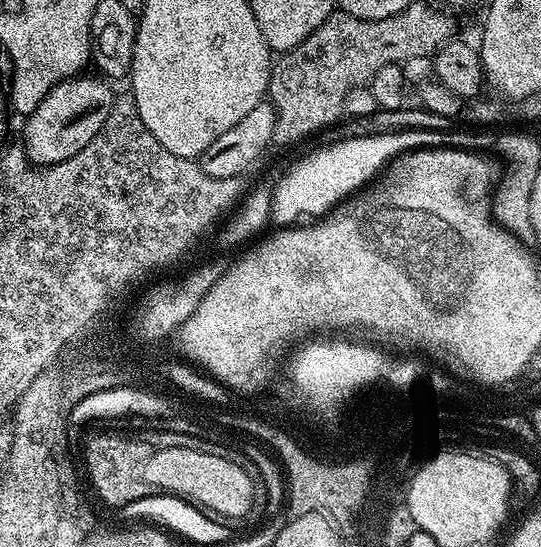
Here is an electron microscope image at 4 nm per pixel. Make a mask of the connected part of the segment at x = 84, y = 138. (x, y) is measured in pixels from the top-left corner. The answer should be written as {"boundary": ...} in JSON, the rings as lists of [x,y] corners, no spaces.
{"boundary":[[[87,75],[71,76],[53,86],[41,106],[26,117],[24,124],[27,125],[23,128],[21,144],[26,148],[27,158],[32,164],[56,164],[65,162],[65,158],[73,158],[73,154],[77,154],[77,150],[85,150],[101,126],[105,126],[105,118],[109,118],[111,107],[115,105],[116,89],[111,89],[114,87],[98,75]]]}

